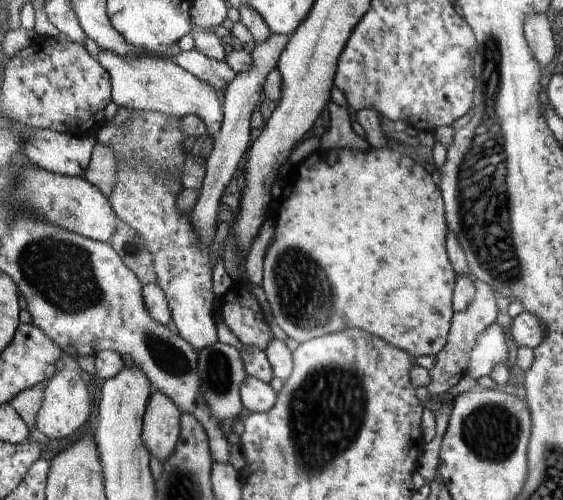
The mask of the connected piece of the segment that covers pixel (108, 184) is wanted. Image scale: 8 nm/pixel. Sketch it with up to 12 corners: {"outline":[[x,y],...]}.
{"outline":[[97,142],[84,179],[107,199],[118,182],[112,150]]}

